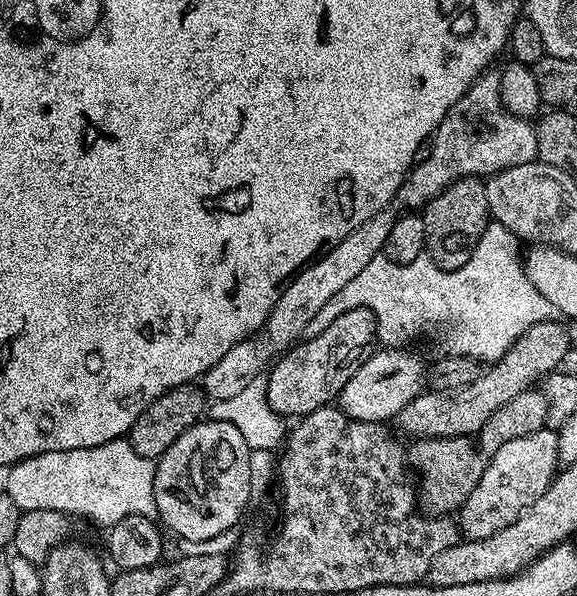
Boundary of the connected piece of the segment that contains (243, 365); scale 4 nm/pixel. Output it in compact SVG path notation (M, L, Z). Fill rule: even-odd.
M387 209L378 211L369 221L365 221L365 225L353 229L353 233L342 236L334 246L324 250L318 258L303 267L280 290L271 314L267 317L265 324L267 335L259 333L254 337L242 339L240 343L229 349L229 353L225 353L225 357L221 357L221 361L217 361L217 365L210 367L201 376L203 393L208 400L237 397L247 385L264 372L265 366L272 357L285 351L304 334L307 324L315 314L320 312L321 307L347 282L352 281L353 277L360 273L372 258L382 252L385 237L389 235L389 229L396 220L396 216L390 215L389 212L390 210Z

